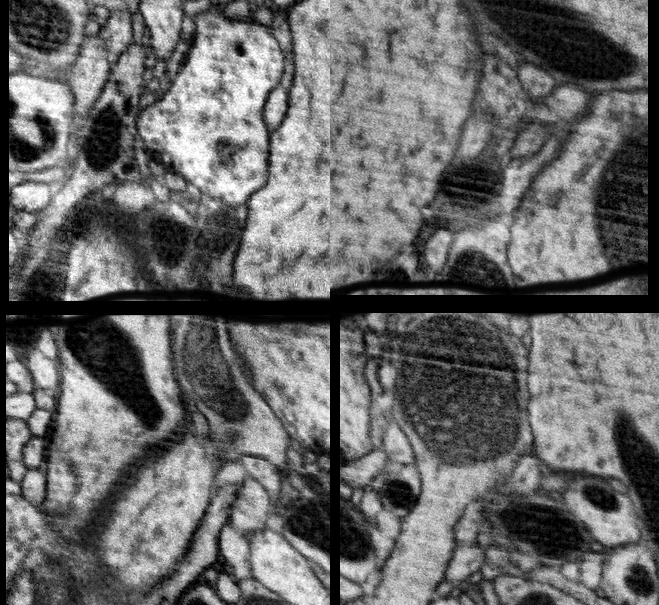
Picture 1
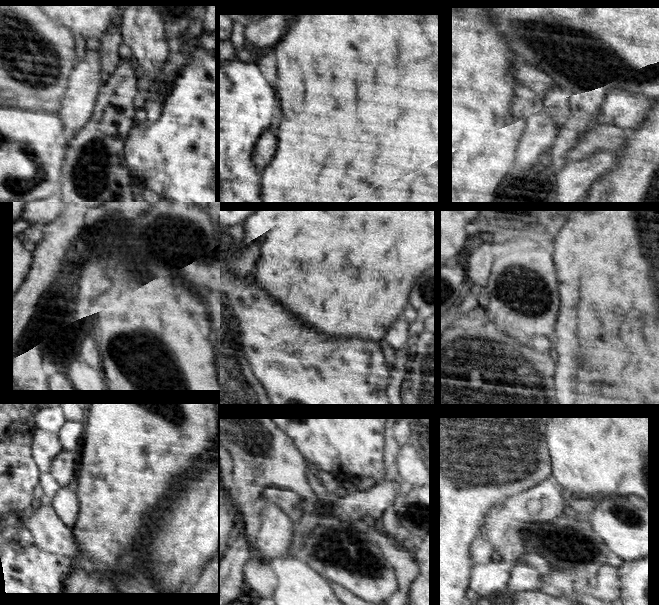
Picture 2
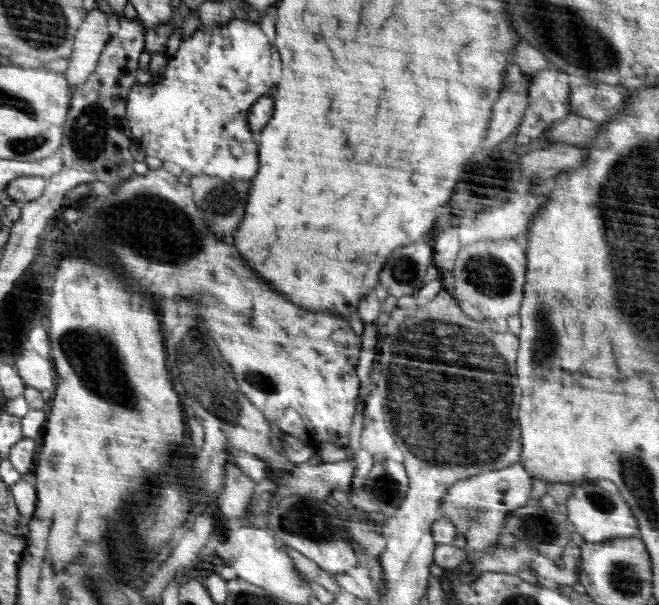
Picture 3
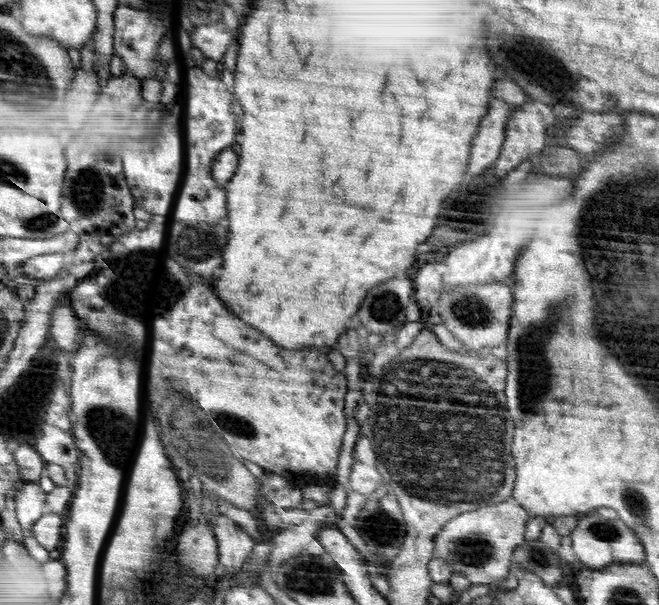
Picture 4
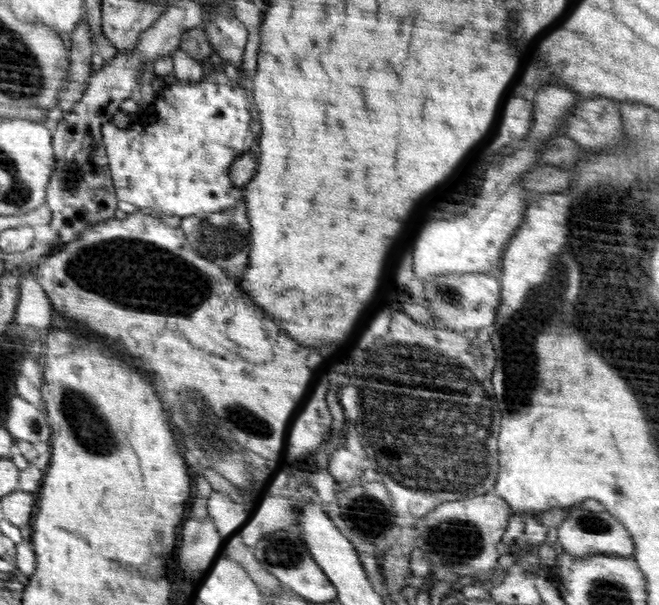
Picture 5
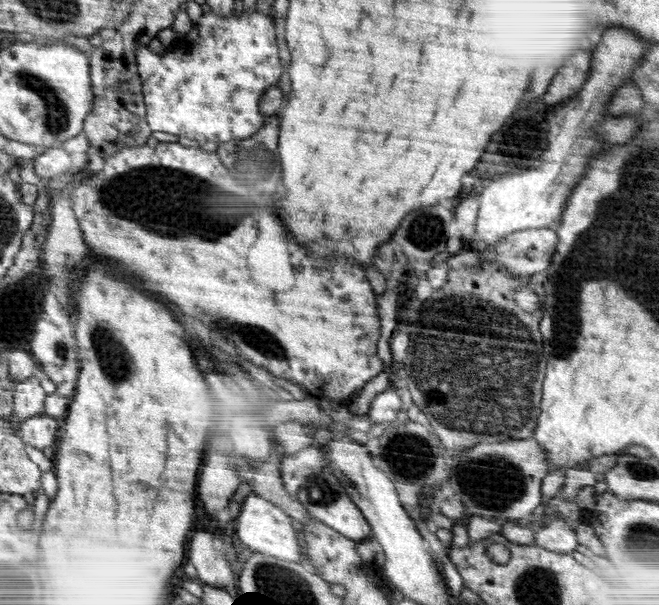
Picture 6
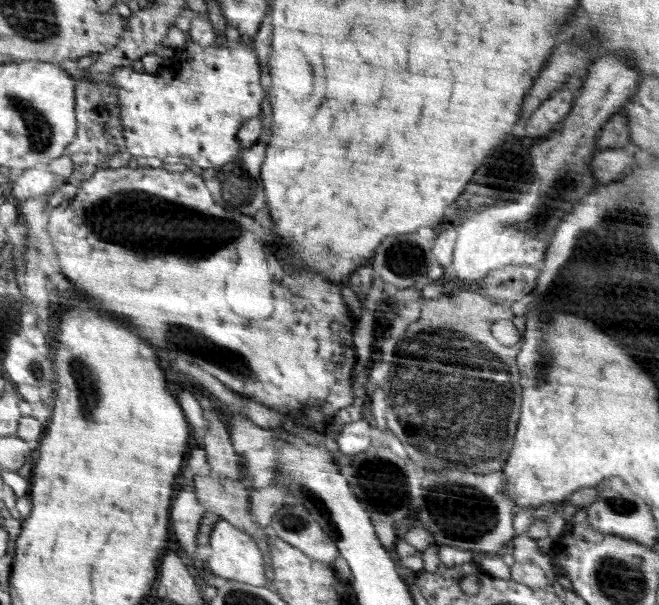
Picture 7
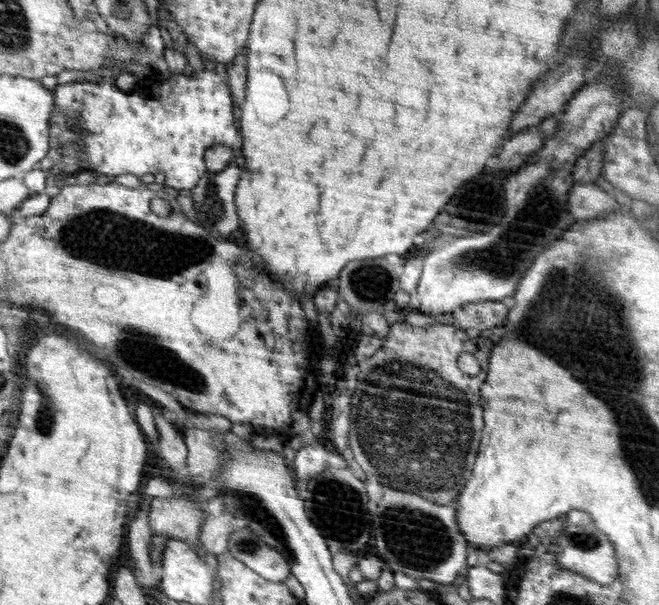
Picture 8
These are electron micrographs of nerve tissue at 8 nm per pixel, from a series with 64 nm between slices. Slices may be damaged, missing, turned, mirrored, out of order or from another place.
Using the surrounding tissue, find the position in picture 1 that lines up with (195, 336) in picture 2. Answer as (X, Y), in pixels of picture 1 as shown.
(151, 328)

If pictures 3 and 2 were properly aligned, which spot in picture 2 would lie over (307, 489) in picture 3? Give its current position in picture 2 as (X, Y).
(338, 517)

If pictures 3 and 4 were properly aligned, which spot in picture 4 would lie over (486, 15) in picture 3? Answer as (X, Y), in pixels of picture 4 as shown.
(456, 50)

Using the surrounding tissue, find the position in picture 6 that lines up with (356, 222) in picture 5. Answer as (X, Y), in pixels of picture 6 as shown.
(372, 143)

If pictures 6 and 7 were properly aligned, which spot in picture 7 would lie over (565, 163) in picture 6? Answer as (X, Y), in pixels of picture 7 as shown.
(546, 196)

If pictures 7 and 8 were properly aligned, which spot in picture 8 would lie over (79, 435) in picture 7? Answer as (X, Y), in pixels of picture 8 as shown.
(39, 450)

